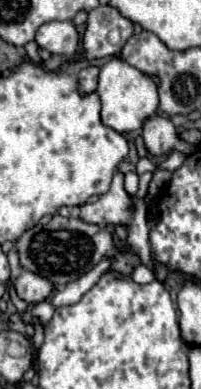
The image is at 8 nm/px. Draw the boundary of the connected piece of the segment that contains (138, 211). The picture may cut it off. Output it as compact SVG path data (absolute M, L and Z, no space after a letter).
M115 173L111 189L103 193L95 203L85 203L79 207L79 219L85 223L95 223L99 227L107 225L125 225L127 227L127 243L133 247L133 251L139 255L139 259L145 265L151 265L151 245L149 245L149 225L147 225L147 205L145 199L135 199L129 195L123 187L123 173Z

